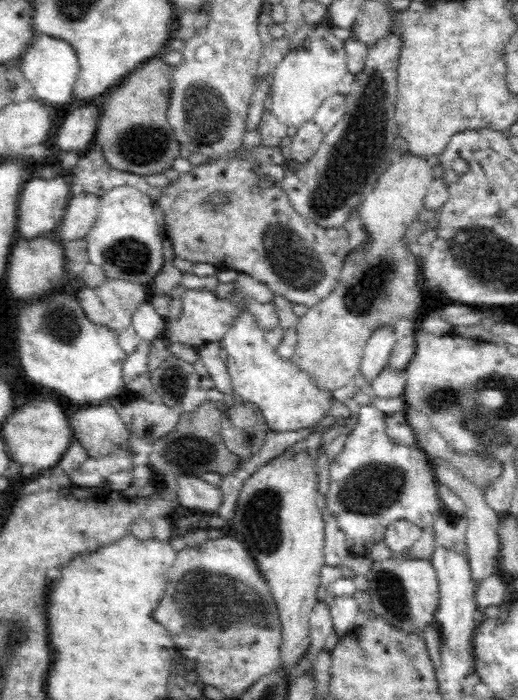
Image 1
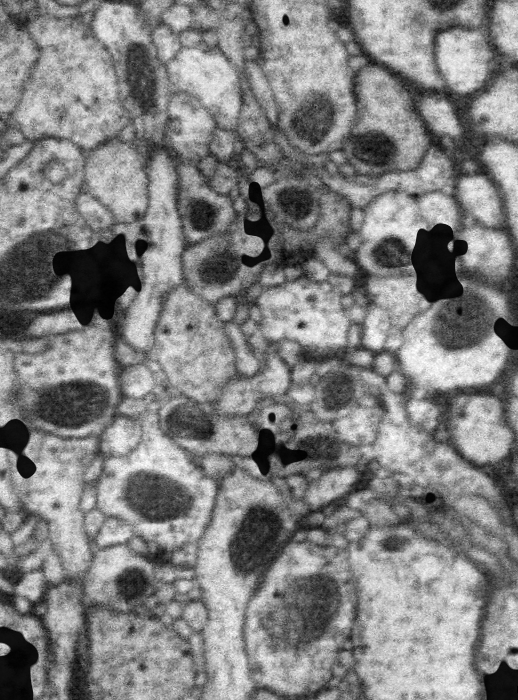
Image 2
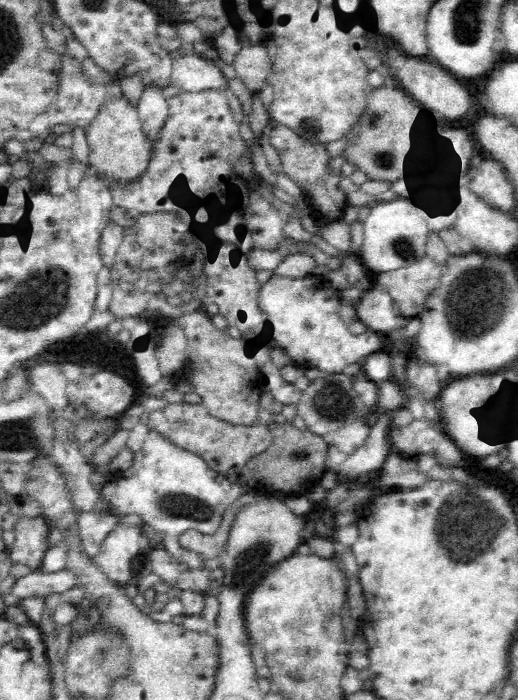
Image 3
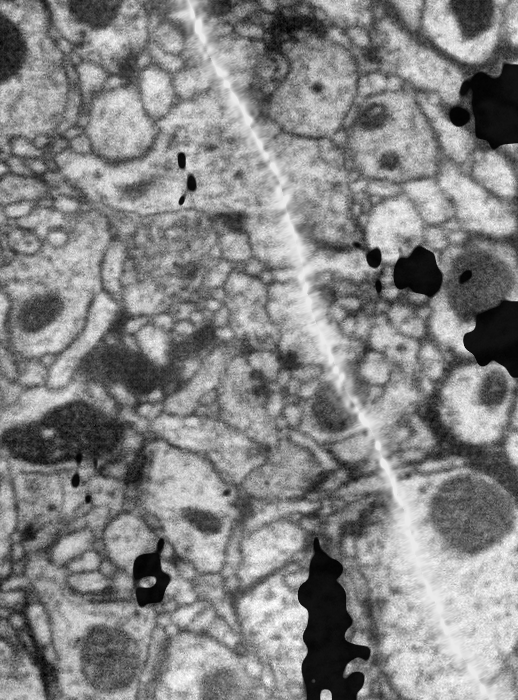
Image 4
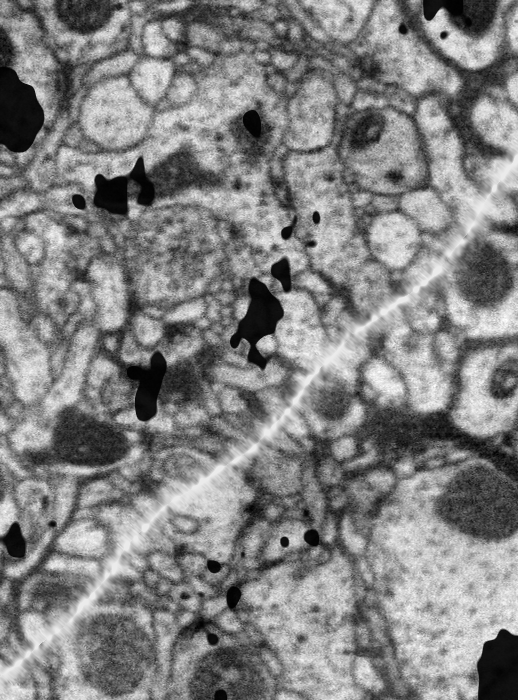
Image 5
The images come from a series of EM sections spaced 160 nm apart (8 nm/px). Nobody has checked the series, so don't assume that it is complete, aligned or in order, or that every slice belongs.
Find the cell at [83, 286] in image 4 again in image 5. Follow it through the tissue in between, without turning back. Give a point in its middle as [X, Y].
[52, 294]

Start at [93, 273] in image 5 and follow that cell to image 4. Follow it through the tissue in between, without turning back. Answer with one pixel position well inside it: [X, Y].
[115, 258]

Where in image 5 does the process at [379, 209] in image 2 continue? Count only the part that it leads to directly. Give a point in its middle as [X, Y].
[394, 239]

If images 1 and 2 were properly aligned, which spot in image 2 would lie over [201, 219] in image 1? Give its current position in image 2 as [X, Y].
[316, 219]

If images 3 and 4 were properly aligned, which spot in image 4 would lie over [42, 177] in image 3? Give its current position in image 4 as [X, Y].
[44, 182]

